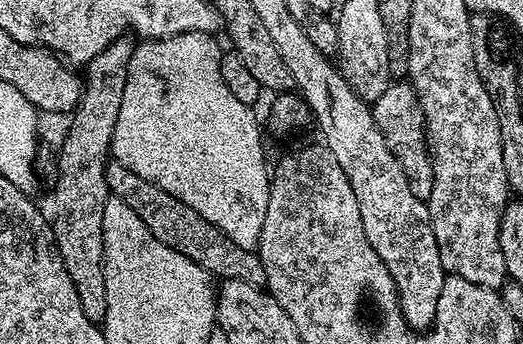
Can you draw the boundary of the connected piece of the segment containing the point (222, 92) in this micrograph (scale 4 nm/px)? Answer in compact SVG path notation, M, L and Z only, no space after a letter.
M195 31L165 39L149 39L137 46L136 52L130 57L126 90L122 92L122 109L118 109L118 125L114 125L114 137L110 151L114 159L126 169L133 170L138 177L145 178L158 188L164 189L170 197L176 197L186 206L190 206L222 233L226 233L226 236L230 237L235 244L242 245L250 252L255 252L260 245L262 221L266 221L270 201L270 167L264 164L264 143L260 140L260 127L256 124L255 114L257 112L253 108L242 105L242 101L238 101L238 97L230 93L226 81L222 81L222 69L220 68L222 50L220 51L219 45L212 39L215 38L207 31Z

